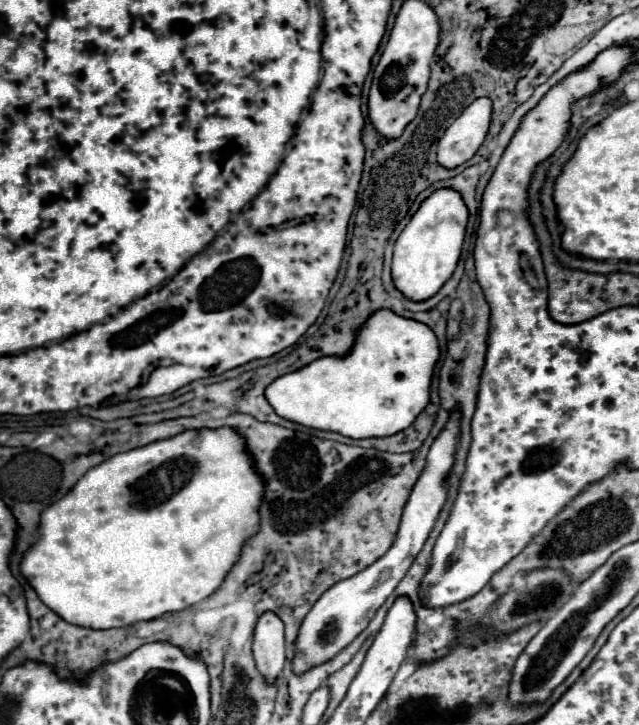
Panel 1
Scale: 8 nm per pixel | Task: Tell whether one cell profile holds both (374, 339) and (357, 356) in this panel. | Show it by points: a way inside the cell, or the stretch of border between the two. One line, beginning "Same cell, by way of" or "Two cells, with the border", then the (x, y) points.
Same cell, by way of (367, 348)

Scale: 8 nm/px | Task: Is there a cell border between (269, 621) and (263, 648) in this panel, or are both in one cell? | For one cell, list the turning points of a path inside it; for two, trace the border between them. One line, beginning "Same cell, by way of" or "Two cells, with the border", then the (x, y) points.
Same cell, by way of (270, 633)

